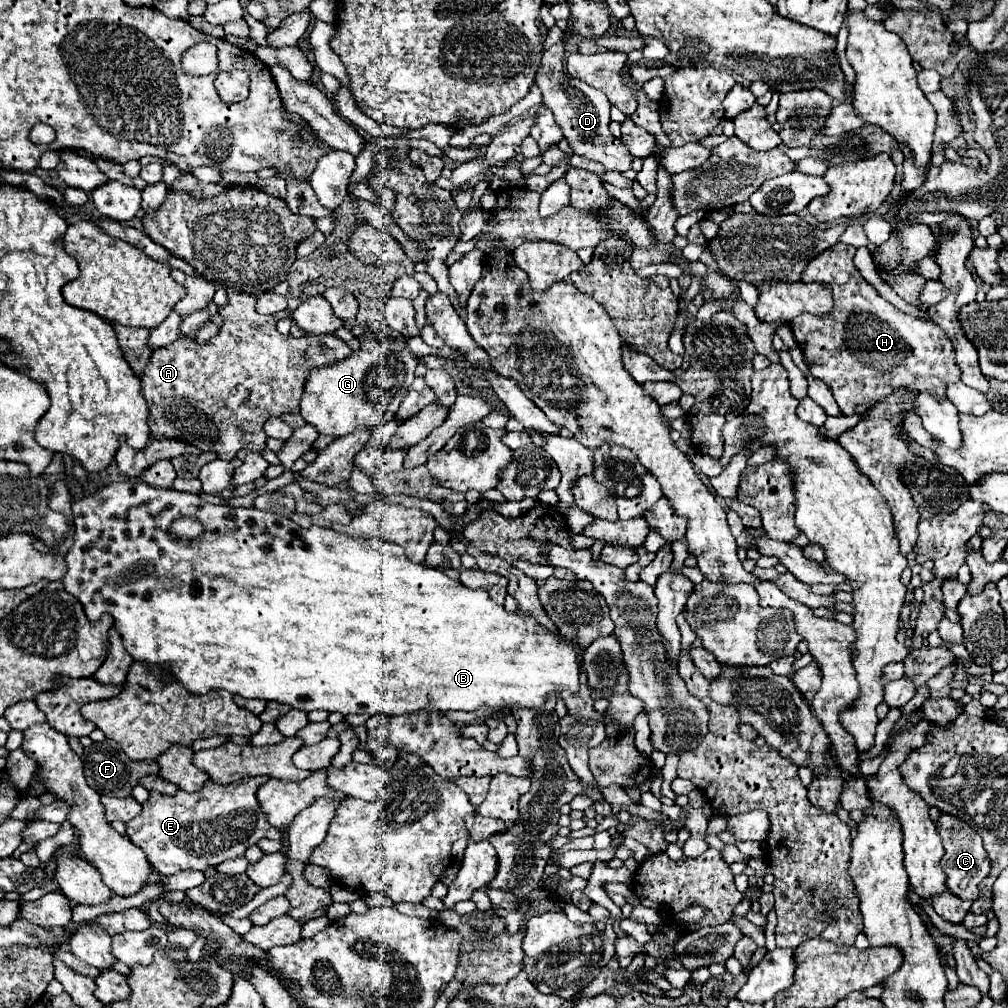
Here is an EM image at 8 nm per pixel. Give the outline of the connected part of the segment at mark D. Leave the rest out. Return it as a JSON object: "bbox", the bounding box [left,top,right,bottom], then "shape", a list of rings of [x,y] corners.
{"bbox":[535,39,633,173],"shape":[[[563,39],[557,45],[543,49],[541,65],[535,75],[535,83],[543,91],[543,105],[553,111],[553,117],[555,117],[557,125],[563,129],[565,139],[569,141],[575,155],[595,159],[595,161],[603,163],[609,171],[623,173],[623,171],[631,169],[633,157],[629,157],[629,149],[625,149],[625,145],[619,139],[615,139],[609,131],[609,111],[611,111],[609,99],[605,97],[605,93],[589,87],[587,83],[573,79],[573,77],[569,79],[561,67],[563,53],[565,53]]]}

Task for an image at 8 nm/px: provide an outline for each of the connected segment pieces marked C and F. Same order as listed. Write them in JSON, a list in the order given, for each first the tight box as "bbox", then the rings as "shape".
[{"bbox":[937,815,991,899],"shape":[[[941,815],[937,823],[937,833],[943,839],[945,855],[941,859],[941,867],[947,873],[947,887],[949,891],[959,899],[977,899],[979,897],[979,883],[989,875],[991,861],[987,857],[987,851],[983,849],[983,841],[975,829],[971,829],[961,819],[955,819],[953,815]]]},{"bbox":[81,739,157,797],"shape":[[[105,739],[101,743],[93,743],[91,747],[85,747],[81,759],[83,759],[83,767],[85,767],[87,785],[93,787],[99,795],[107,795],[107,797],[129,797],[131,789],[139,783],[141,777],[157,773],[155,761],[145,761],[145,763],[143,761],[131,761],[129,757],[125,757],[121,747],[109,739]]]}]

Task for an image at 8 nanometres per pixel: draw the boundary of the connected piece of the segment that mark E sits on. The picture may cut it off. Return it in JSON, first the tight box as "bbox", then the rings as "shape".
{"bbox":[125,777,283,877],"shape":[[[247,777],[245,781],[241,779],[223,787],[207,781],[195,793],[177,791],[173,797],[151,793],[149,801],[143,803],[141,815],[125,823],[127,837],[145,851],[153,871],[161,877],[175,875],[183,869],[205,871],[225,859],[243,857],[245,849],[259,839],[283,839],[283,831],[269,825],[255,799],[259,785],[267,779],[269,777]]]}

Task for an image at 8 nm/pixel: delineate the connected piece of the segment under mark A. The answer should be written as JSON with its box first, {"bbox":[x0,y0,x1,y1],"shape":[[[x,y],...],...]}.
{"bbox":[141,291,353,461],"shape":[[[231,291],[229,303],[219,309],[223,317],[223,327],[211,343],[199,345],[197,341],[191,339],[177,339],[169,347],[153,351],[141,377],[143,397],[149,409],[147,423],[151,429],[151,439],[179,439],[183,443],[195,445],[199,451],[213,451],[223,461],[231,461],[237,455],[237,451],[249,447],[251,451],[263,453],[267,439],[263,423],[269,417],[280,417],[283,413],[297,414],[299,399],[303,395],[303,385],[309,371],[343,361],[349,357],[349,353],[353,353],[347,347],[347,343],[337,339],[335,335],[329,337],[281,335],[275,329],[277,325],[275,317],[261,315],[255,311],[255,299],[257,299],[255,295]]]}

